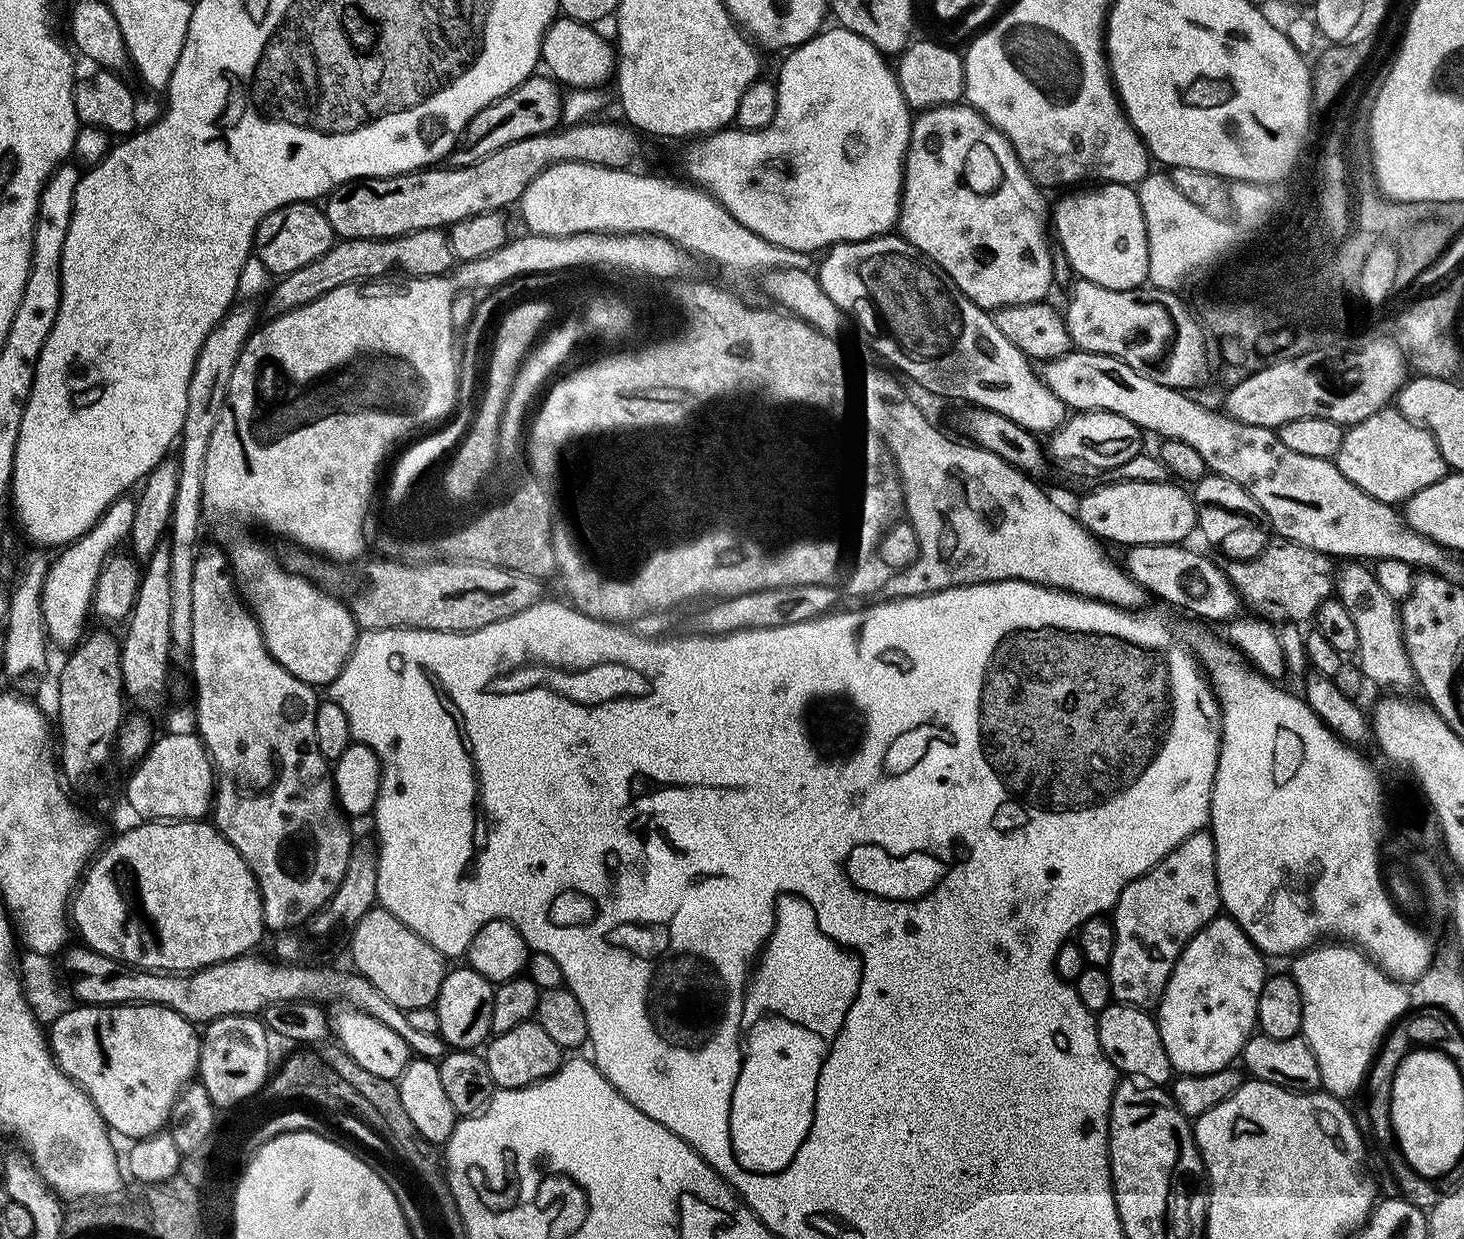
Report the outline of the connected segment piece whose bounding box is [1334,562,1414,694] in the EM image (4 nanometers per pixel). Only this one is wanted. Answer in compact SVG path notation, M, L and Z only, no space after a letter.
M1364 562L1345 563L1344 569L1334 576L1334 592L1340 602L1349 611L1351 621L1357 631L1355 651L1360 654L1358 665L1369 685L1377 684L1388 688L1389 693L1404 694L1408 687L1413 687L1412 663L1404 645L1404 634L1400 630L1398 604L1382 590L1376 581L1373 569Z

